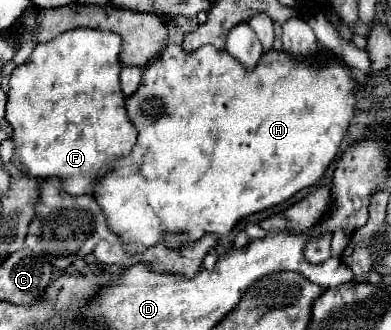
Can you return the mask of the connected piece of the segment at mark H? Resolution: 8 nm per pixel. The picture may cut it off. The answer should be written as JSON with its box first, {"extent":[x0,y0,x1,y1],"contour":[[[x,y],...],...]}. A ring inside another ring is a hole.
{"extent":[92,45,356,249],"contour":[[[166,45],[164,53],[160,53],[160,57],[156,61],[152,61],[148,67],[142,69],[142,81],[140,87],[136,89],[134,97],[126,99],[126,109],[128,109],[128,117],[132,121],[132,125],[138,131],[138,141],[132,147],[128,157],[118,157],[110,163],[110,171],[106,175],[102,175],[94,185],[92,185],[92,195],[96,197],[96,201],[100,201],[100,207],[104,209],[104,215],[108,217],[108,225],[112,225],[112,233],[120,235],[124,243],[140,243],[142,247],[154,247],[158,243],[170,247],[170,249],[180,249],[182,247],[182,239],[180,237],[172,237],[166,241],[164,235],[172,233],[172,235],[188,235],[188,243],[198,241],[200,237],[204,237],[206,233],[216,233],[216,235],[228,235],[232,233],[232,229],[246,219],[248,215],[254,215],[258,211],[276,207],[284,201],[288,201],[292,195],[296,195],[300,189],[312,187],[316,185],[324,171],[328,169],[328,165],[334,161],[342,137],[348,129],[348,123],[354,115],[354,105],[356,105],[356,81],[350,77],[348,67],[340,65],[338,59],[330,59],[326,63],[326,67],[320,67],[320,61],[316,63],[308,63],[308,61],[296,61],[290,55],[286,55],[284,51],[270,51],[264,53],[258,67],[254,71],[246,71],[234,57],[230,57],[226,51],[218,51],[212,45],[204,45],[194,53],[184,51],[180,45]]]}

